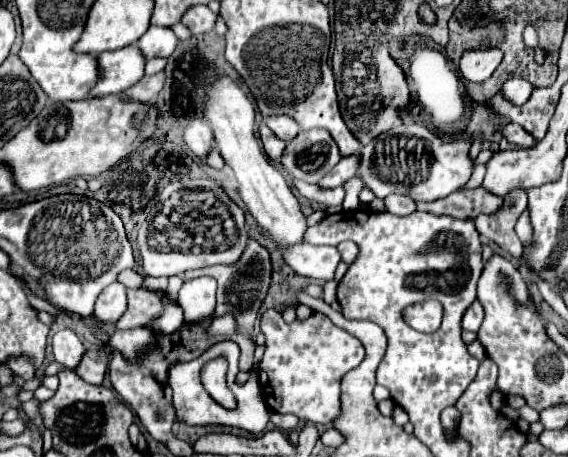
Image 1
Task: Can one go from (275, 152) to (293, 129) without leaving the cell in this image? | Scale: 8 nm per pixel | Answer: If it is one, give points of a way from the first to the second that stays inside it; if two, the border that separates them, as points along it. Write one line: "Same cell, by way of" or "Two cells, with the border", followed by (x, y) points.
Two cells, with the border (262, 121), (271, 129), (271, 132), (273, 132), (273, 134), (275, 134), (277, 138), (284, 140), (286, 143)

